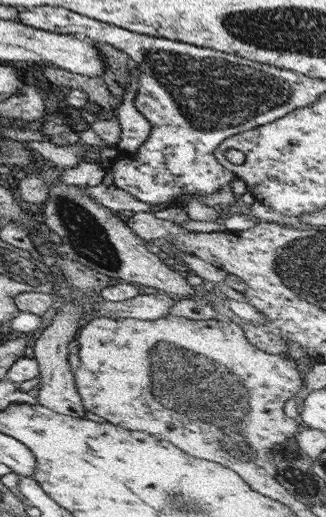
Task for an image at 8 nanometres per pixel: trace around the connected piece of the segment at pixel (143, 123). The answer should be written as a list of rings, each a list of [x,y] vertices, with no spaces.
[[[127,82],[123,99],[117,106],[115,118],[119,123],[119,141],[115,149],[122,155],[135,155],[137,147],[144,143],[150,132],[149,122],[132,105],[137,87],[134,82]]]

